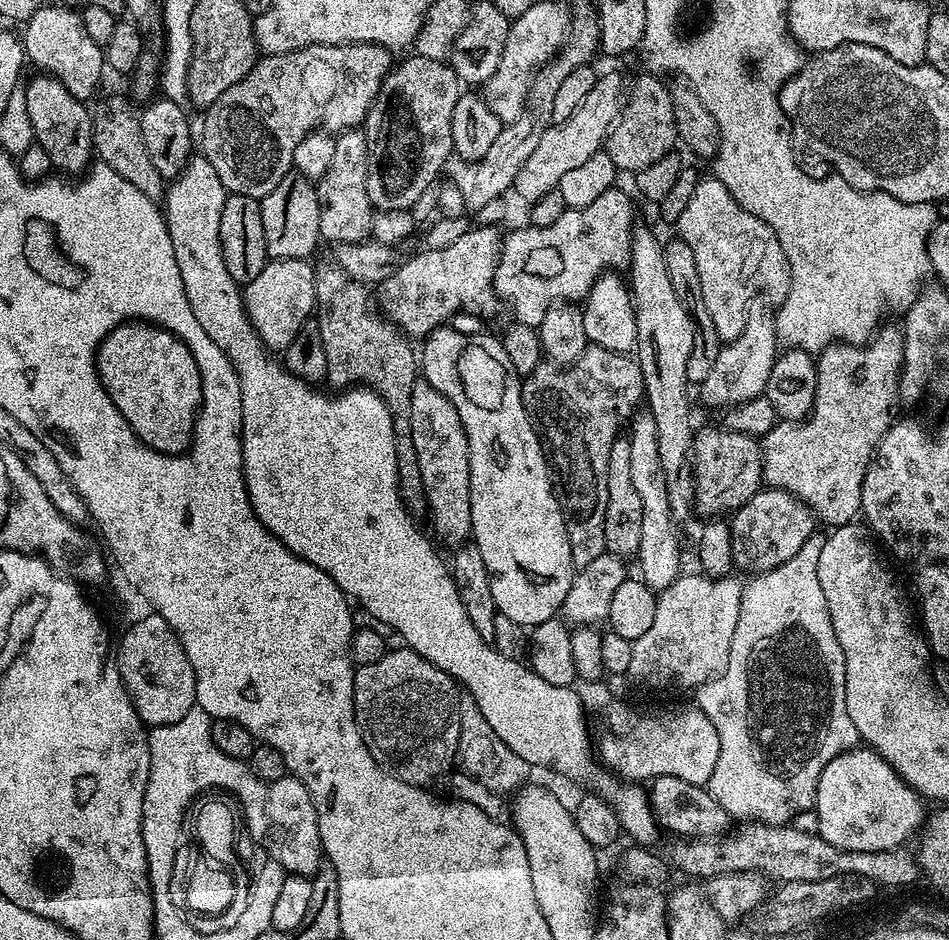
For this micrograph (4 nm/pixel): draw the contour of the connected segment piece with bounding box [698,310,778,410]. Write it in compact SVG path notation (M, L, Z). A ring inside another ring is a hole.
M749 311L742 334L721 347L718 362L714 362L710 374L706 374L704 383L699 385L701 398L712 408L724 410L733 404L741 404L764 395L764 387L770 378L770 370L774 370L778 355L778 341L773 317L769 313L767 316L764 312L756 311Z

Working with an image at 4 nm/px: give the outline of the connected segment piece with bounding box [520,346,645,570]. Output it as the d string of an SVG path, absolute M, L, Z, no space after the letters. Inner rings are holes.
M589 346L571 366L540 363L529 376L523 377L520 389L528 415L532 417L546 449L550 471L554 477L556 501L562 510L566 538L570 542L572 567L576 570L585 568L606 550L606 474L610 446L621 435L620 427L624 428L632 420L634 410L639 409L645 399L644 375L640 362L622 352Z

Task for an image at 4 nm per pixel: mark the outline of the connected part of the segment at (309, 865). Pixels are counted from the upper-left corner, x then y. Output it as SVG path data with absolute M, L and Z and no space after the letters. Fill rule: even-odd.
M291 774L278 778L278 782L267 785L267 790L266 814L268 815L271 835L273 837L276 835L274 859L283 866L285 873L294 876L315 877L322 867L322 849L320 846L320 835L318 834L316 807L310 798L310 790L297 776Z

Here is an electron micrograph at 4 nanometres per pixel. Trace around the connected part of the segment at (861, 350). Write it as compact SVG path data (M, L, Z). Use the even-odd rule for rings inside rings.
M886 324L866 344L832 344L820 351L815 357L816 389L814 390L812 415L802 420L780 420L762 437L762 447L764 449L764 484L769 488L781 488L783 492L788 492L791 496L798 497L810 509L813 517L820 519L821 516L828 523L828 526L850 524L861 515L860 499L862 498L862 482L866 476L868 464L876 452L876 447L880 445L880 439L887 434L894 420L892 407L895 406L896 400L898 401L898 377L900 366L904 361L904 334L897 325L895 328L892 324Z

